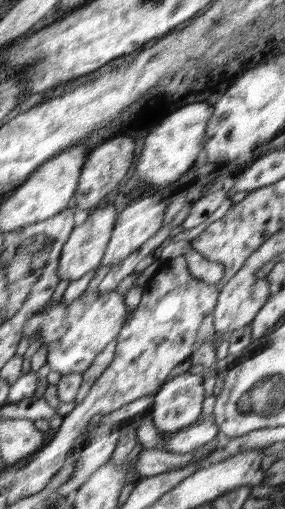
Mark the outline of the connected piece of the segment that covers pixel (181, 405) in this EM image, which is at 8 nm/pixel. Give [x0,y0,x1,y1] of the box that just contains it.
[149,371,205,435]

